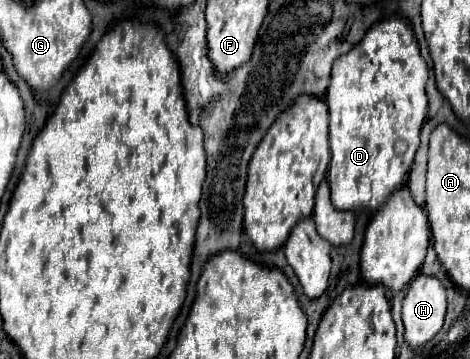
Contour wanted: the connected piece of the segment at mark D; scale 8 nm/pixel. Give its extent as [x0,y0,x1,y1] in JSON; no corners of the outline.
[326,16,428,210]

